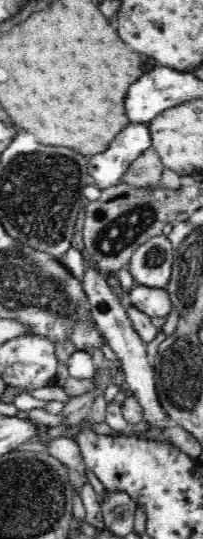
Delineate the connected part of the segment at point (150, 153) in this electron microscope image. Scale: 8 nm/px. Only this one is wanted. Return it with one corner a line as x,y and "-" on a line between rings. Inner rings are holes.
150,145
147,149
143,149
135,161
131,163
123,181
143,187
159,186
161,185
160,178
163,169
164,163
161,161
157,150

